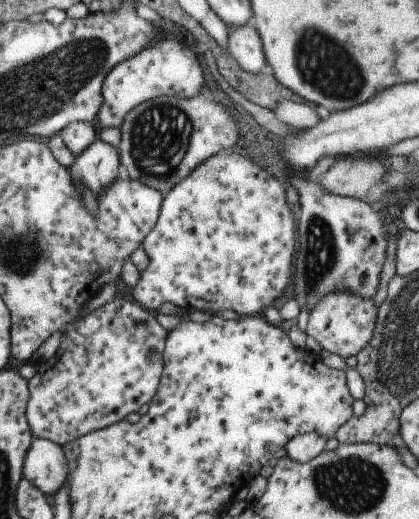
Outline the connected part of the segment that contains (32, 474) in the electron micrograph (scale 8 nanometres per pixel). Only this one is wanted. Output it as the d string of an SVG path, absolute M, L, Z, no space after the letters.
M31 439L22 465L24 480L48 497L64 484L66 474L68 466L61 446L46 439Z

